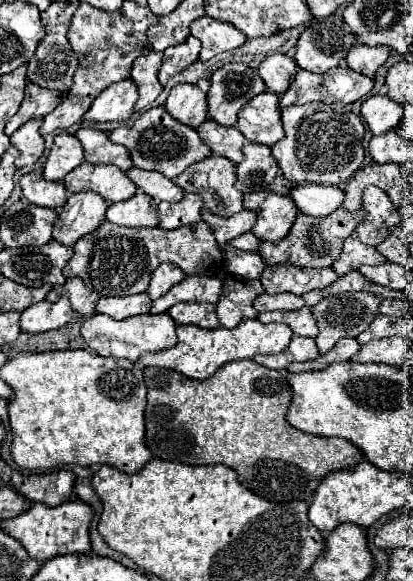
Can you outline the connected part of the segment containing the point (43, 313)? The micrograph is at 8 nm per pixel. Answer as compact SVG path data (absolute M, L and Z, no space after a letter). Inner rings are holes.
M59 298L57 302L43 300L21 312L21 330L37 334L61 328L65 322L69 322L71 312L73 310L69 306L69 298Z

